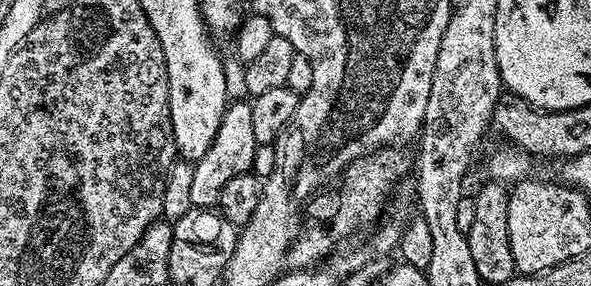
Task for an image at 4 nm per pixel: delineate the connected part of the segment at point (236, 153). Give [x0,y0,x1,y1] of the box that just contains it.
[190,102,257,208]

